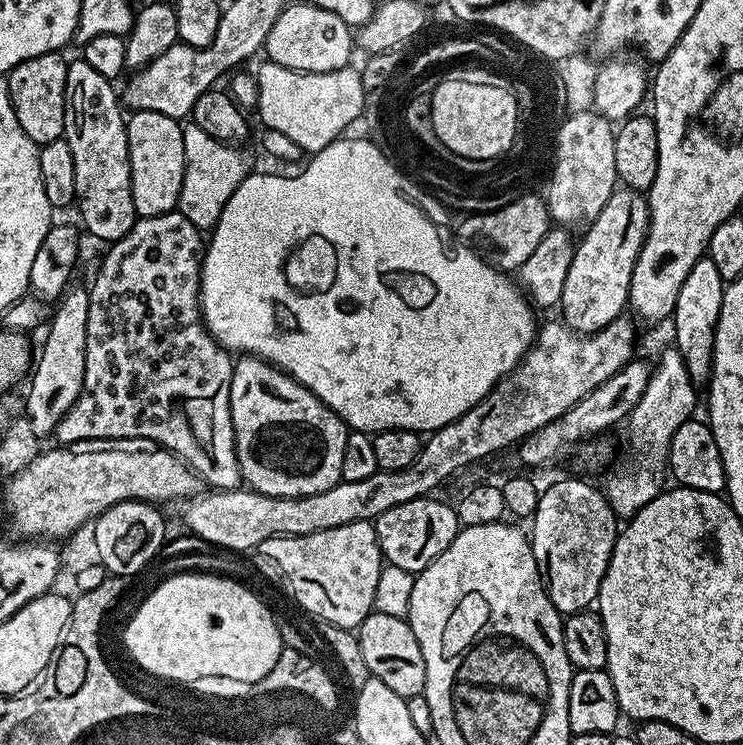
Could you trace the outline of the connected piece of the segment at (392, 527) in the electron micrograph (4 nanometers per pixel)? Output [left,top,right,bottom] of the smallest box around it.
[374,498,462,574]

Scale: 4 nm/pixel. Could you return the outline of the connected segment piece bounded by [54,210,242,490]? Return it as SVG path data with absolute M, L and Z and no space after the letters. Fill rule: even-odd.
M173 210L157 216L142 216L122 239L115 241L112 248L104 256L100 269L96 272L96 281L88 288L90 298L90 314L86 318L86 374L82 382L82 390L78 402L74 402L72 409L58 422L54 433L54 440L60 446L80 446L83 440L88 442L151 442L153 445L167 448L180 457L201 481L204 480L209 489L227 490L239 488L242 484L238 454L236 453L236 435L232 429L232 415L230 414L230 382L232 381L233 357L228 349L223 348L214 337L209 334L204 325L204 317L200 310L200 264L204 260L206 247L205 237L201 229L190 222L179 210Z

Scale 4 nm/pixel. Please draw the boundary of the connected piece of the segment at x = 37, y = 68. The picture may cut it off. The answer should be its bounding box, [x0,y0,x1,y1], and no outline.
[7,52,68,146]

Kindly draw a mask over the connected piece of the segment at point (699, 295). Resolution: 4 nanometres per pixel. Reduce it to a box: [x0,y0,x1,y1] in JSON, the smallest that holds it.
[670,259,726,386]

